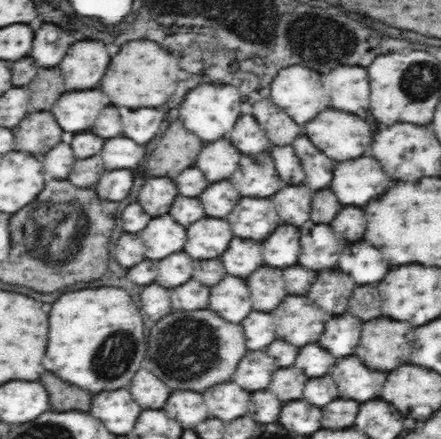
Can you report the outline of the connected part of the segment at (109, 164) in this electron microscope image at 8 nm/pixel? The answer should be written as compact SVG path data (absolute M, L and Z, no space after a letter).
M110 138L104 144L102 160L106 170L118 170L118 168L136 168L138 162L144 156L144 148L138 146L130 138Z

